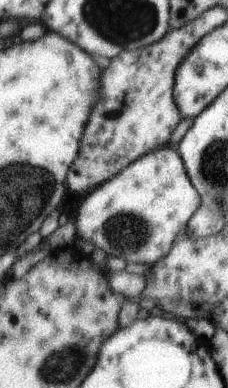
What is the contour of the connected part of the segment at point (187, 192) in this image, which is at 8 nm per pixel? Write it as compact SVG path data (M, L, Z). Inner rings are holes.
M161 147L134 160L112 176L111 180L106 180L81 199L76 209L77 215L73 218L76 225L75 238L93 244L94 248L100 248L108 257L121 258L126 263L152 265L170 252L176 236L187 231L188 222L200 208L200 202L200 194L190 183L177 150Z

